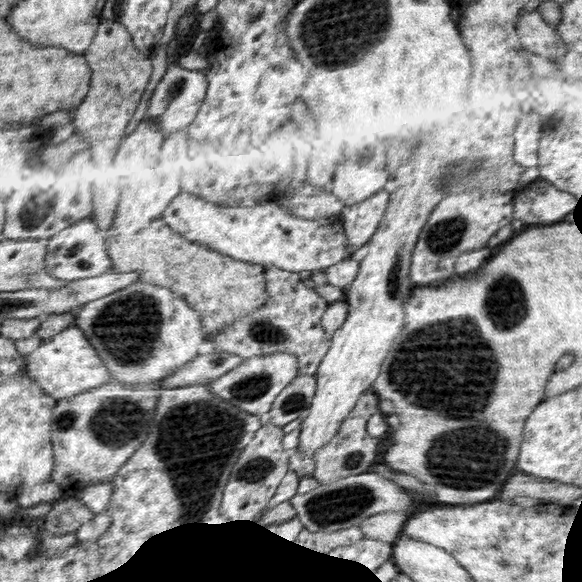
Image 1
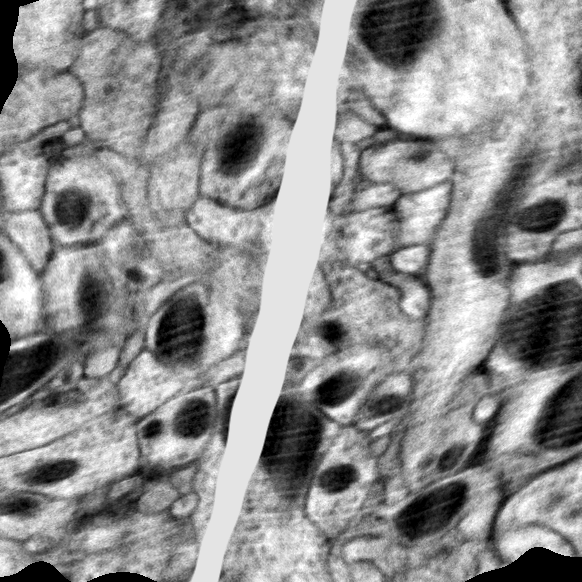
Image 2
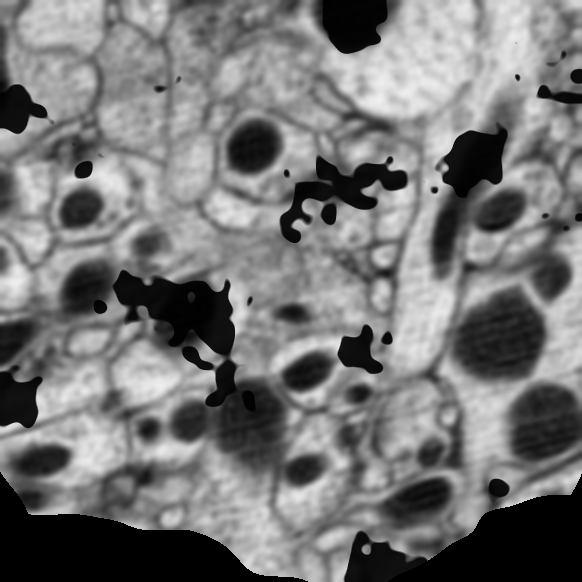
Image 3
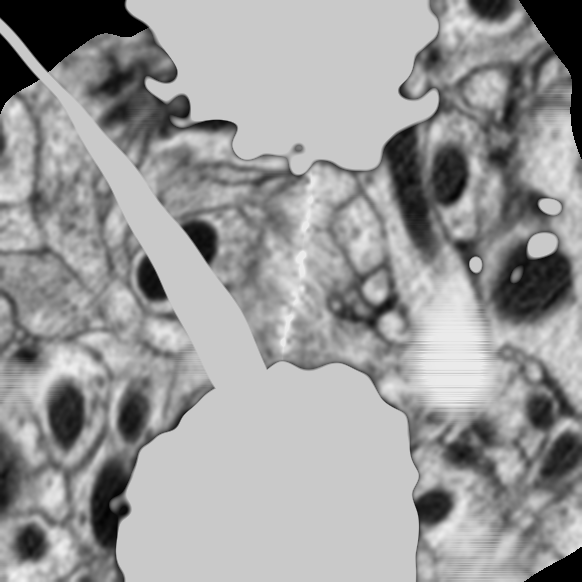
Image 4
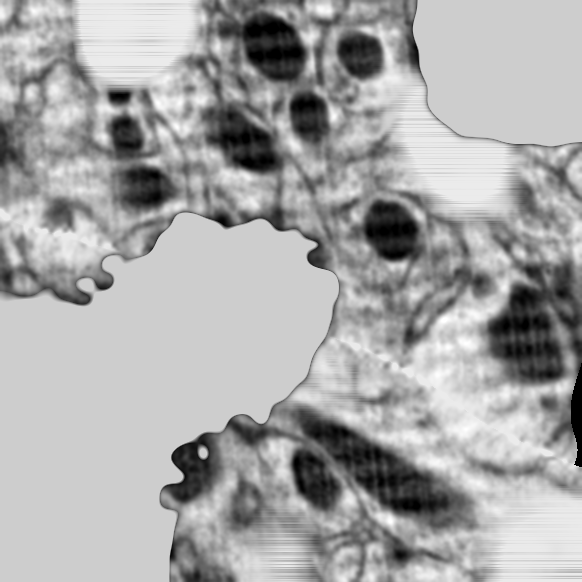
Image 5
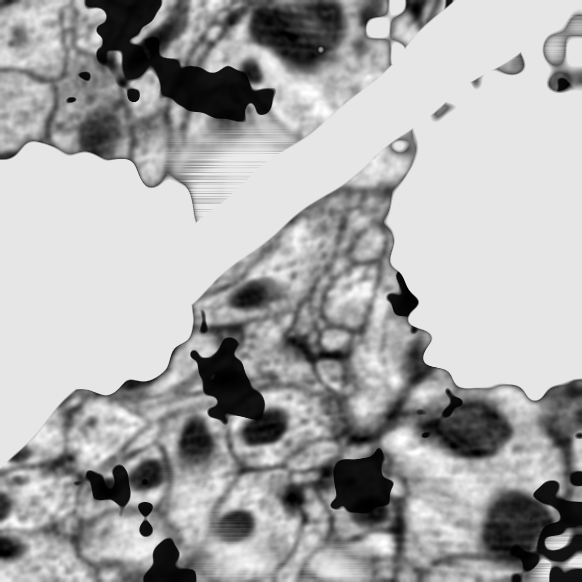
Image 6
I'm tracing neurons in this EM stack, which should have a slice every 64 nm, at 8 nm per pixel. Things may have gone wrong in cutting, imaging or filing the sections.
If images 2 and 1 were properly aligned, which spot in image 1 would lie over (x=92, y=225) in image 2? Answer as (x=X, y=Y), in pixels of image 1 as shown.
(x=54, y=223)

